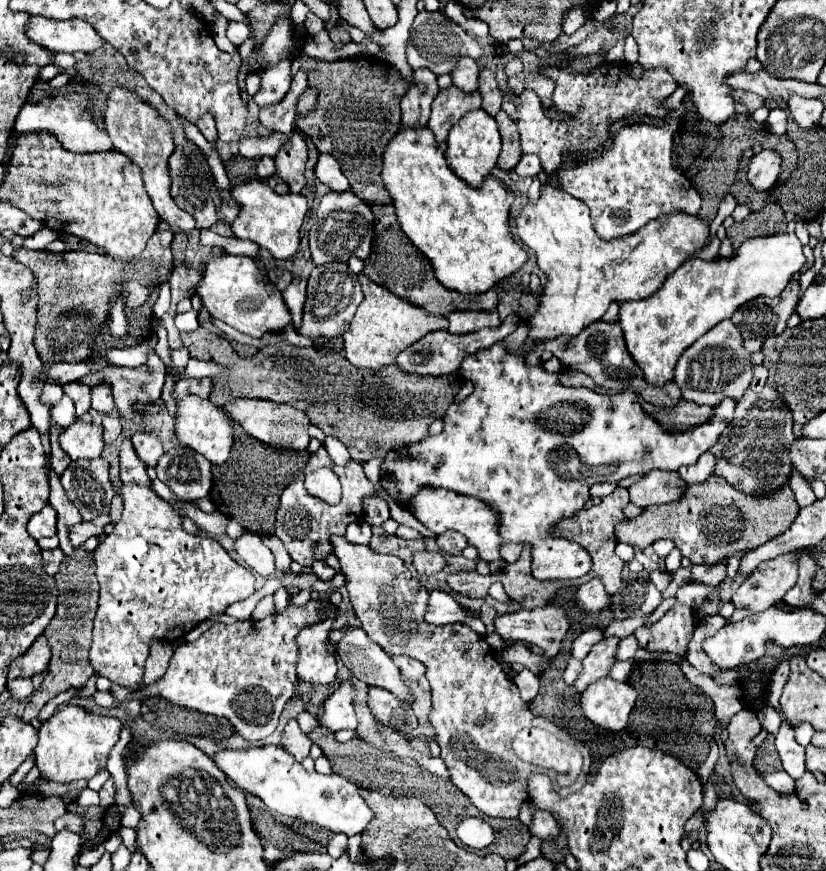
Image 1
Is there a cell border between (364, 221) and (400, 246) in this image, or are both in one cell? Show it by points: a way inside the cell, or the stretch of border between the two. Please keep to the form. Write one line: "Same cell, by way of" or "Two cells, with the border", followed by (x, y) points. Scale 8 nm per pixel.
Two cells, with the border (364, 261), (366, 260), (366, 258), (368, 258), (368, 256), (370, 256), (373, 244), (373, 237), (375, 234), (374, 213), (372, 212), (370, 205)

